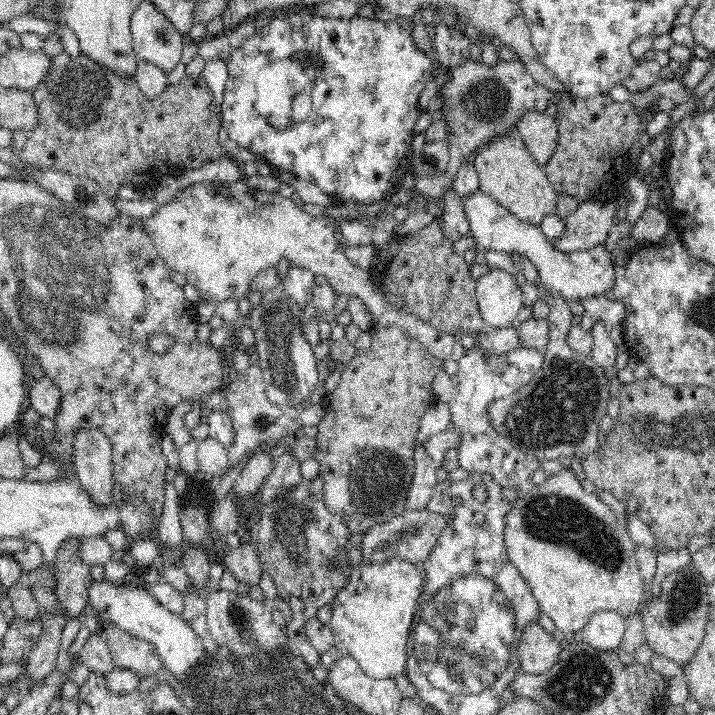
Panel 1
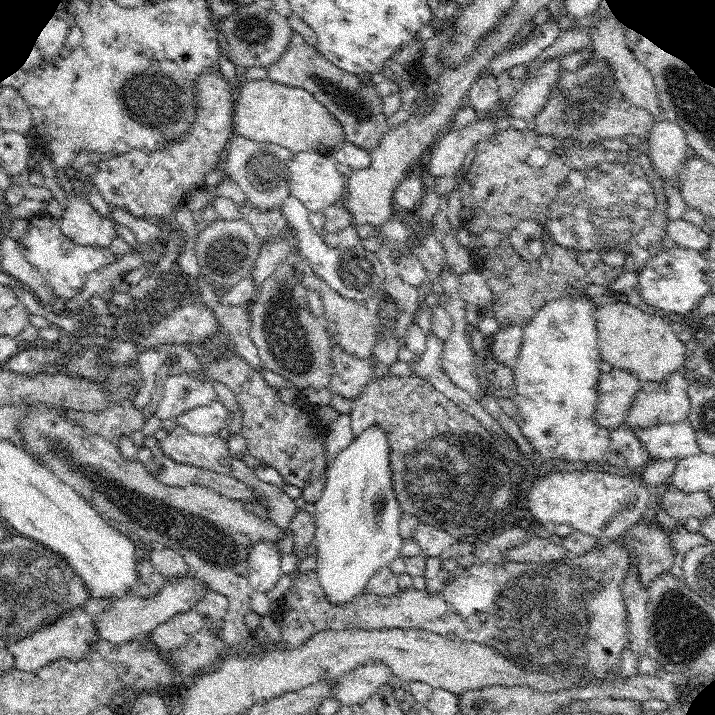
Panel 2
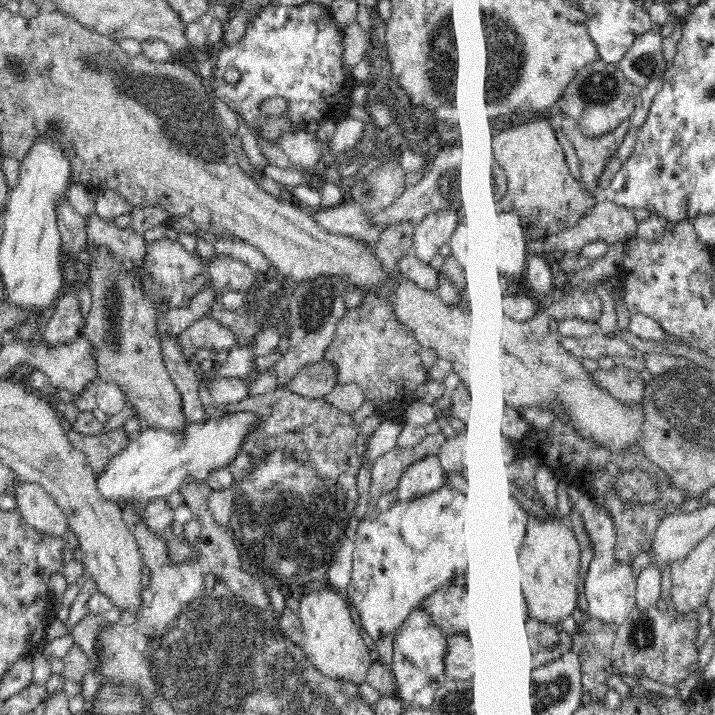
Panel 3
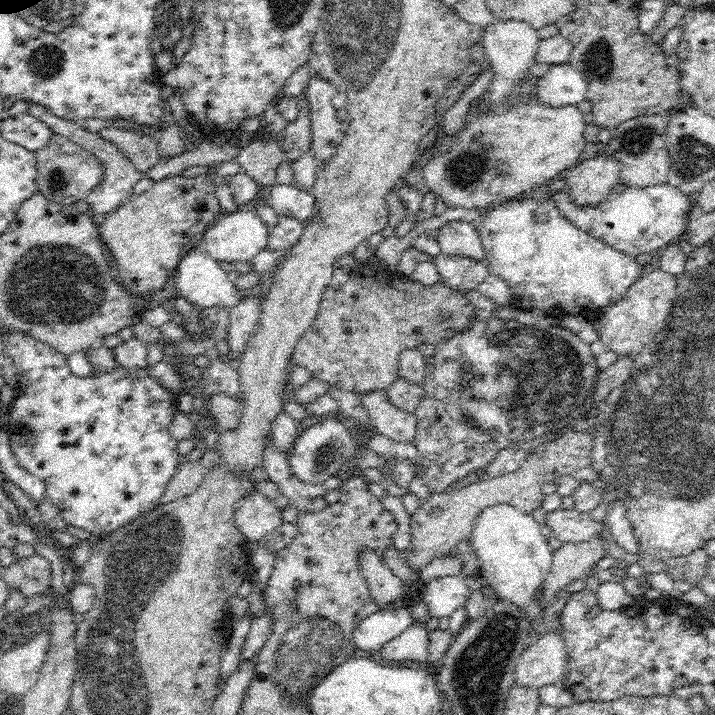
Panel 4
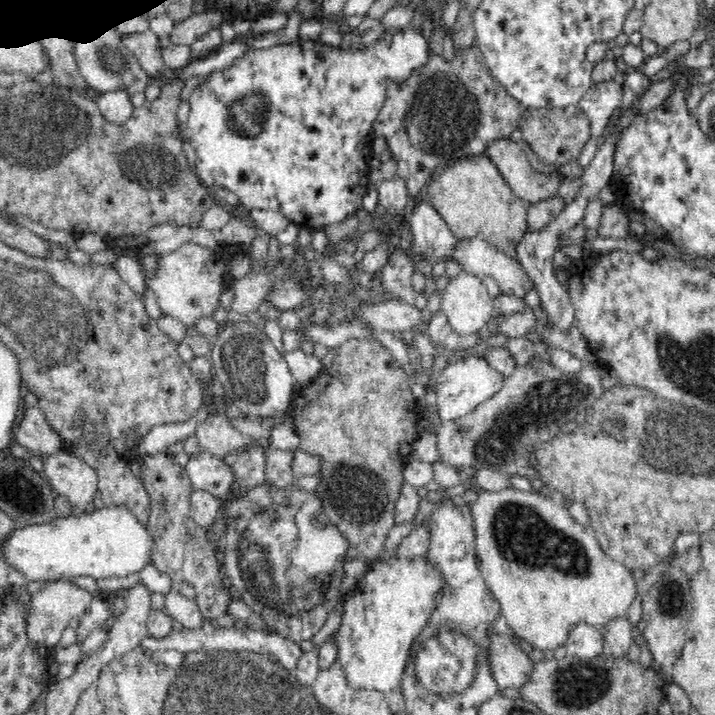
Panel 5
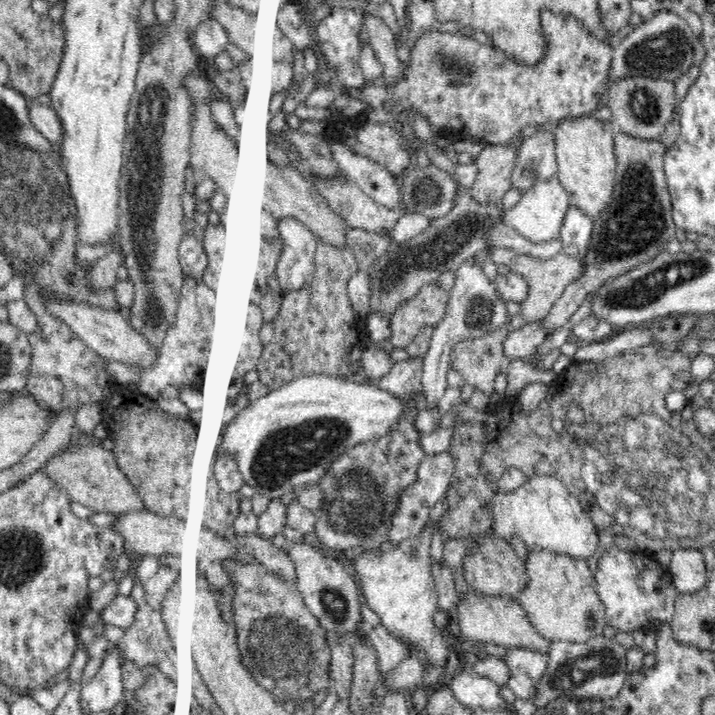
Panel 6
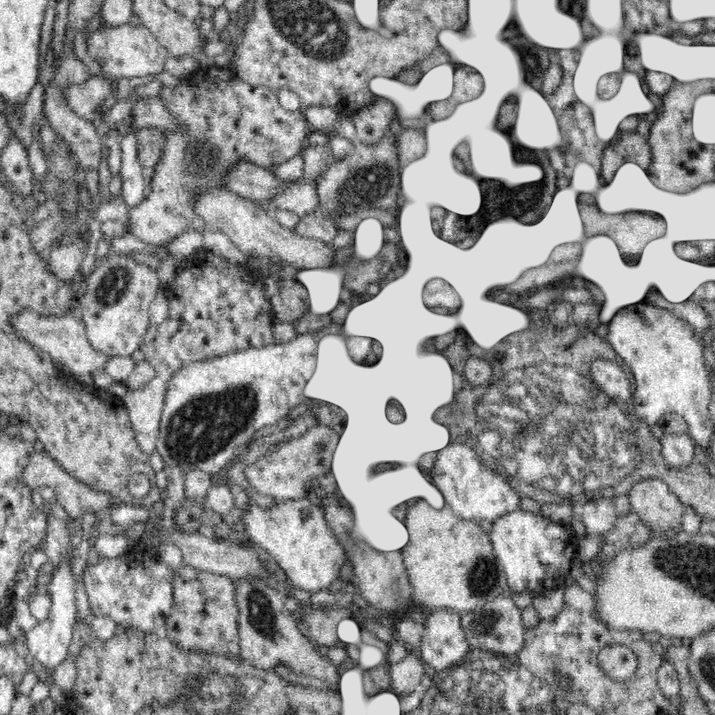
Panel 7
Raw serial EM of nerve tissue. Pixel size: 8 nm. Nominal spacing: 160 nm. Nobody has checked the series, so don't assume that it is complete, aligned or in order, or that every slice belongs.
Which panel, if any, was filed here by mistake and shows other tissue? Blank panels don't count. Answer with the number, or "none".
none

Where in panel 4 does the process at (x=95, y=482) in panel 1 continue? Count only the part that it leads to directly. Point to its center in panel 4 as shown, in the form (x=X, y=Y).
(x=444, y=596)

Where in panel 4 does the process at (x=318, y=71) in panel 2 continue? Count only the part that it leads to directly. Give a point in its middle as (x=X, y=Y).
(x=119, y=178)

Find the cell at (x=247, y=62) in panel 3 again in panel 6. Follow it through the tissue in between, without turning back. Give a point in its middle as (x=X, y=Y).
(x=339, y=33)

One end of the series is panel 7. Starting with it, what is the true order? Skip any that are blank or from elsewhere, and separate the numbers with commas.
7, 6, 2, 3, 4, 5, 1

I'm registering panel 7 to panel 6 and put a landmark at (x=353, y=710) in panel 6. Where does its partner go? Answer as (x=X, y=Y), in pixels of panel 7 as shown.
(x=276, y=685)

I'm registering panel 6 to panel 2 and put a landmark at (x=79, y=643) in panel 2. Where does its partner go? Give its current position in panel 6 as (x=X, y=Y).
(x=0, y=266)

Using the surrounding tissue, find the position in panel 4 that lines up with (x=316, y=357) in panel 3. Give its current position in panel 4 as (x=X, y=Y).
(x=361, y=387)

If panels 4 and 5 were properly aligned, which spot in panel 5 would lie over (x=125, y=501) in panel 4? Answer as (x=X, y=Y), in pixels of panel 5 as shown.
(x=213, y=154)

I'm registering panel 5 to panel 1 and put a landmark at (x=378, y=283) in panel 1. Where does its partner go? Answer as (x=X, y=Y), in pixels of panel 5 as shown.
(x=348, y=309)

